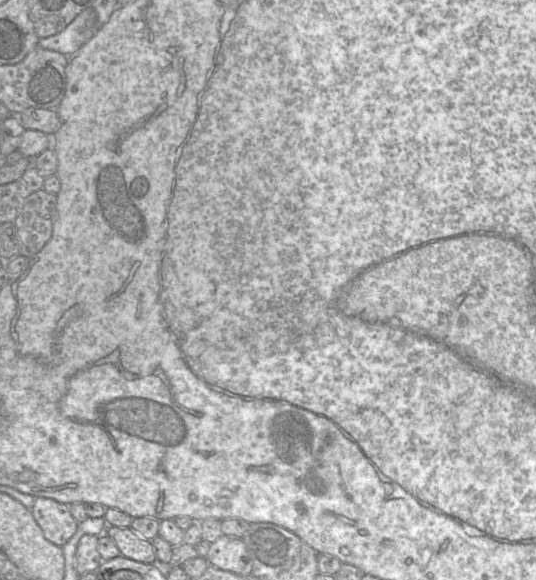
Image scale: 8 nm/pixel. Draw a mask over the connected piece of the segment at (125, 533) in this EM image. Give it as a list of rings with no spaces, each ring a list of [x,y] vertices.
[[[107,526],[105,532],[119,548],[121,555],[145,564],[156,563],[155,548],[151,541],[129,528]]]

